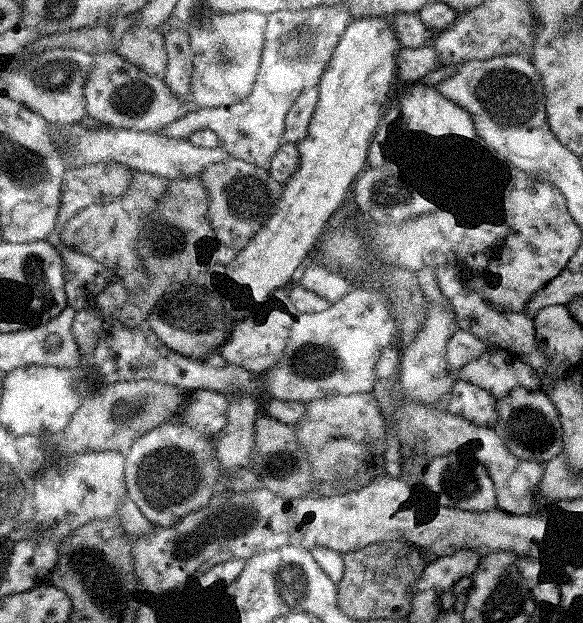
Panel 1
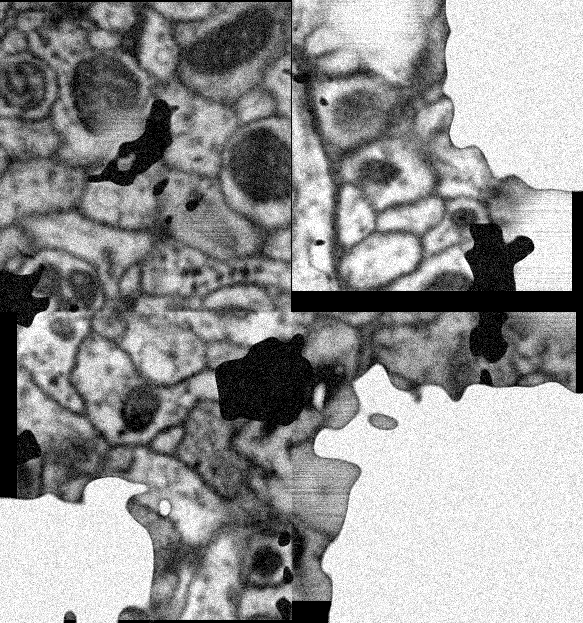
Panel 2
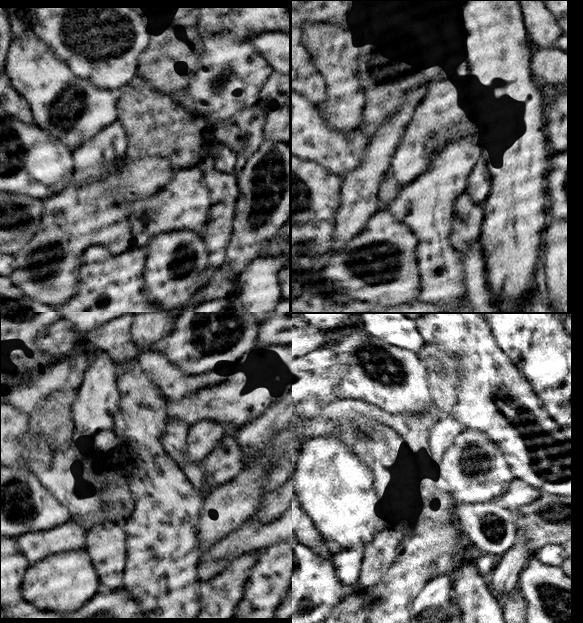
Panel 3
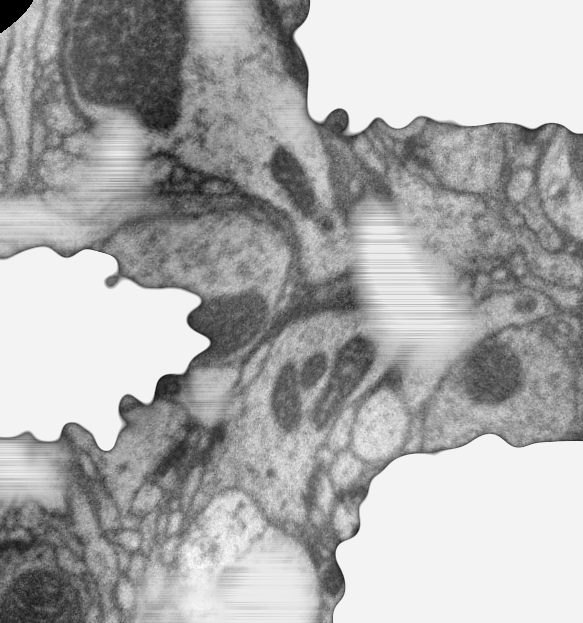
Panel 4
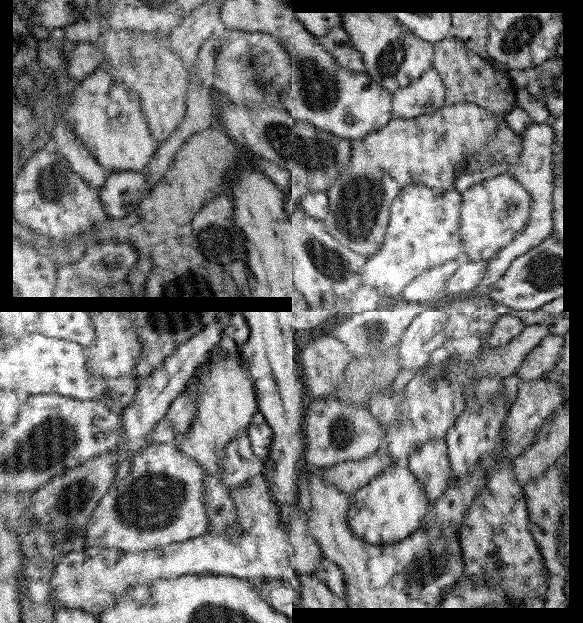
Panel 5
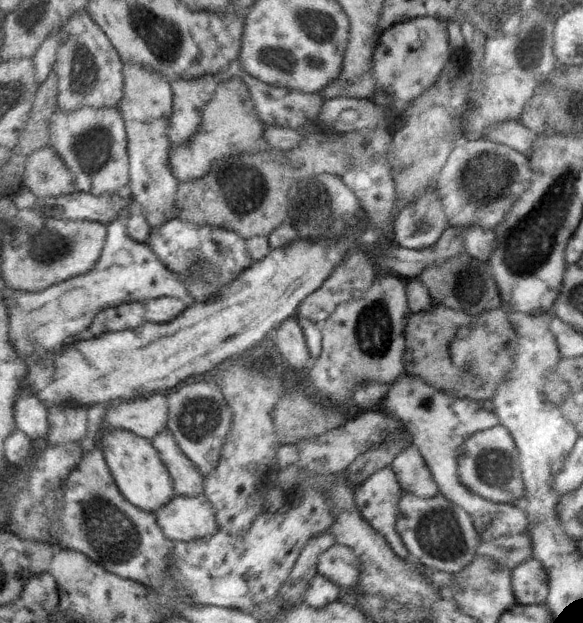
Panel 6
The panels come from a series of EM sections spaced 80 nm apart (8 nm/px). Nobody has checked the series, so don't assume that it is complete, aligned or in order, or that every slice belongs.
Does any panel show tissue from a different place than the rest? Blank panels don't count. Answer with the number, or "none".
4

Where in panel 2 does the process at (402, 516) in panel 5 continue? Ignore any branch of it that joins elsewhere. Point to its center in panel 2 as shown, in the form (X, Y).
(378, 261)

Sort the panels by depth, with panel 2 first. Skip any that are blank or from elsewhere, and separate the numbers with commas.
2, 1, 6, 3, 5

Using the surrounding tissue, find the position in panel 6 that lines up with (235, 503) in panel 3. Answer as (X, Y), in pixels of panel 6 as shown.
(286, 618)

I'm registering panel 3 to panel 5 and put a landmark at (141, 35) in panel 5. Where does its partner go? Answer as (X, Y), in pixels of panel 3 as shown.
(366, 405)

